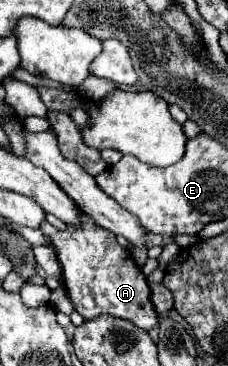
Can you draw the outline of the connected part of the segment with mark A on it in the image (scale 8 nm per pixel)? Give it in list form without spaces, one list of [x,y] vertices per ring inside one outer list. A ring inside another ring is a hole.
[[[84,218],[80,228],[72,228],[68,226],[66,230],[56,230],[52,228],[48,222],[42,222],[40,230],[52,238],[54,242],[54,250],[58,254],[58,262],[62,266],[62,282],[66,284],[68,296],[72,298],[76,310],[82,314],[84,320],[92,320],[100,314],[108,314],[108,316],[116,316],[122,320],[128,320],[136,326],[140,326],[142,330],[152,330],[152,326],[156,326],[158,322],[158,314],[150,302],[150,286],[146,276],[142,274],[142,270],[136,266],[130,250],[122,248],[116,242],[116,236],[110,230],[104,230],[102,226],[96,226],[96,222],[92,222],[92,218]]]

